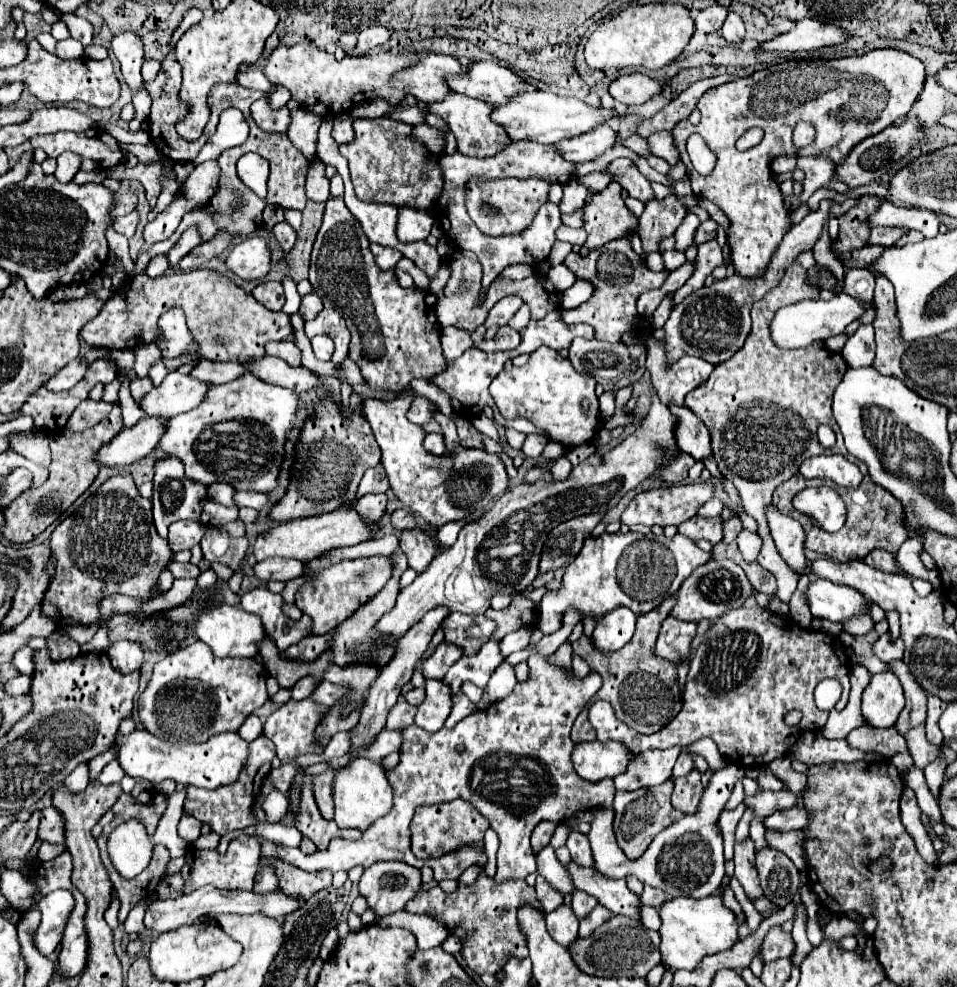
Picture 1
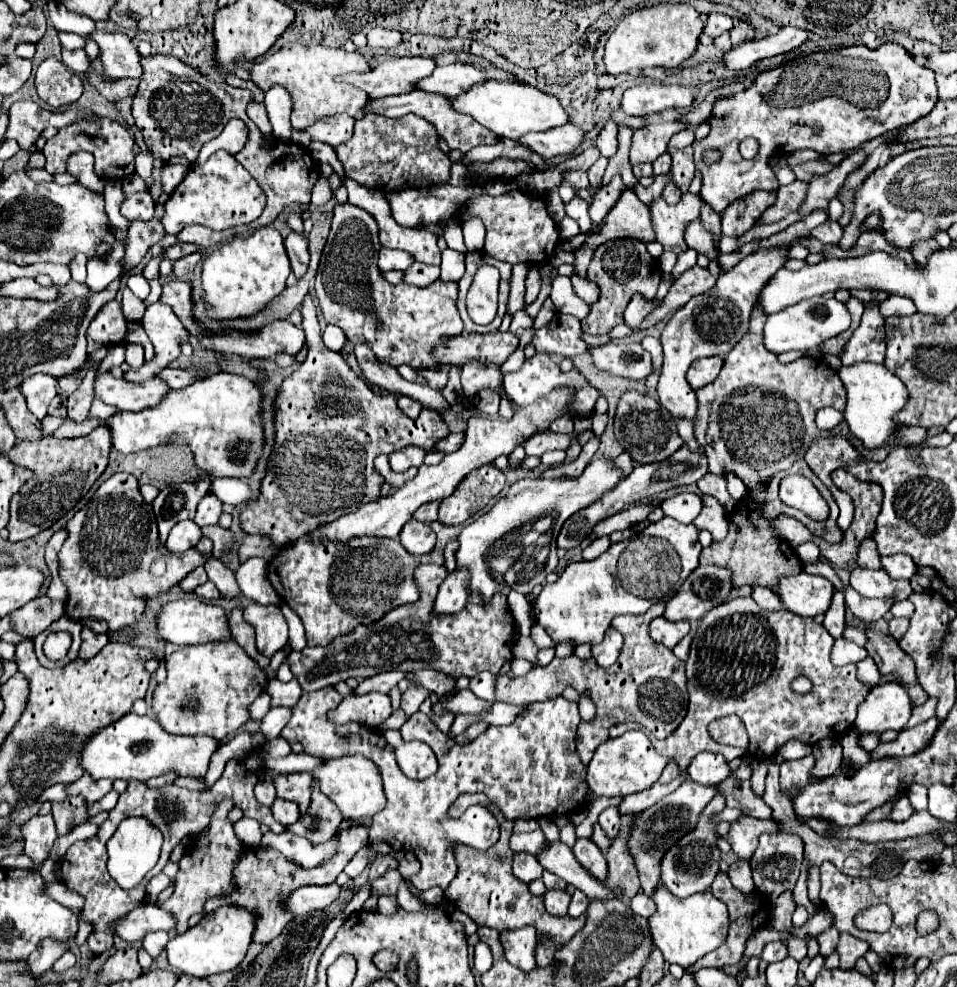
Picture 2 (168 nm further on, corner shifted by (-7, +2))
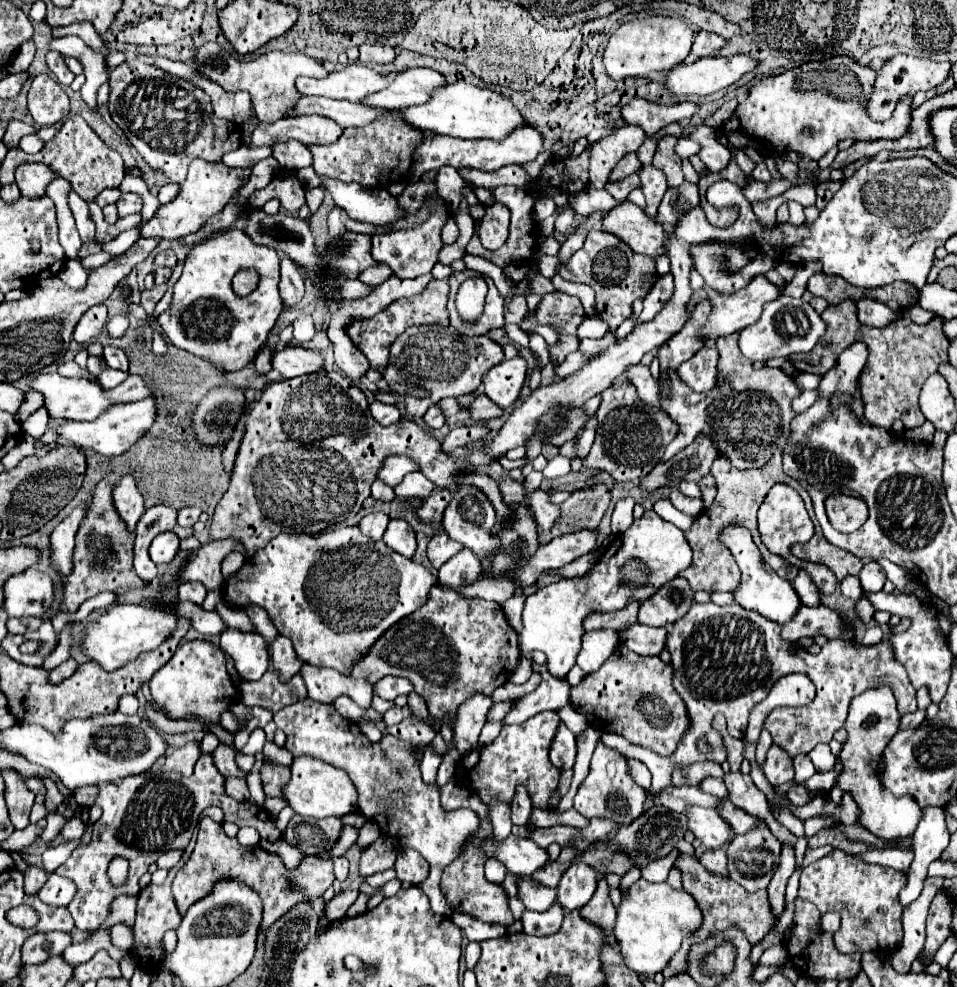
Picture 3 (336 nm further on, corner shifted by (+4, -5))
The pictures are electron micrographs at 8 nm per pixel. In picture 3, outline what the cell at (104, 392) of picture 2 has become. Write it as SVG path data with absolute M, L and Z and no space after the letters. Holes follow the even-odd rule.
M36 372L32 376L32 380L28 382L28 388L34 392L40 392L44 396L44 408L48 410L48 416L58 420L74 420L74 422L82 422L82 420L94 420L100 412L104 412L104 408L110 408L110 400L104 396L102 388L94 382L88 382L84 378L64 378L56 372Z

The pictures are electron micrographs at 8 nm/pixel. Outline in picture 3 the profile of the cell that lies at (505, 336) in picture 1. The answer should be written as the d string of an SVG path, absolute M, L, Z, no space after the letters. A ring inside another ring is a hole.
M440 324L412 326L402 332L390 346L390 364L394 364L406 384L416 384L428 392L428 398L424 398L428 406L446 396L462 396L474 392L482 384L484 372L502 360L502 346L494 340L486 336L460 336L456 332L440 332Z

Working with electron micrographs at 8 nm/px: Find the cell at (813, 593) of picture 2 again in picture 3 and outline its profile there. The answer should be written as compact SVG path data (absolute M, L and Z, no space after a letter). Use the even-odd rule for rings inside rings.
M730 524L730 526L726 526L726 528L720 530L718 540L734 556L734 560L736 560L736 564L740 568L740 574L742 574L738 588L732 592L736 604L744 606L746 610L760 612L760 616L764 616L764 618L768 618L772 622L778 622L778 624L788 622L796 614L796 610L800 608L798 594L794 592L794 588L790 586L788 580L782 580L770 566L764 564L758 548L756 548L756 544L752 542L750 530L744 528L742 524Z

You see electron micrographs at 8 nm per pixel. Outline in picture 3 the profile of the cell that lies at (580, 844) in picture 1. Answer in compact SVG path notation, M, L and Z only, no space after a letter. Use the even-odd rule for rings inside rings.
M572 864L560 884L558 884L556 902L566 910L580 910L592 898L596 890L596 872L586 864Z

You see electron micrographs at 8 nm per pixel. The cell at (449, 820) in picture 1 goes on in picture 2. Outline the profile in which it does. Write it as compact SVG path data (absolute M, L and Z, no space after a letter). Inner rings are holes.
M481 793L477 795L461 795L455 805L451 807L453 811L465 811L471 805L485 805L491 809L491 813L497 817L499 827L501 827L501 837L499 841L487 849L487 851L477 851L467 845L457 845L455 855L458 865L458 873L451 881L451 885L445 889L445 899L453 901L457 909L467 913L477 925L487 925L497 931L507 931L507 929L521 929L525 925L533 925L537 929L537 947L535 947L535 959L539 967L547 967L547 963L553 961L553 955L567 943L571 937L575 937L583 927L585 927L585 915L581 917L551 917L543 905L543 895L537 897L529 891L527 883L519 881L513 875L511 869L511 847L509 839L513 833L513 821L507 821L501 813L499 807L487 801ZM487 891L487 895L475 895Z

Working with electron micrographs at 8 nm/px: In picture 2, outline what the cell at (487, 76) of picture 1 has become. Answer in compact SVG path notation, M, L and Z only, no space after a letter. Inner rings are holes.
M455 61L451 65L439 65L435 67L431 77L425 77L419 81L419 89L429 91L429 93L443 93L447 97L457 97L461 93L467 93L473 85L485 83L485 71L471 65L471 63L461 63Z

